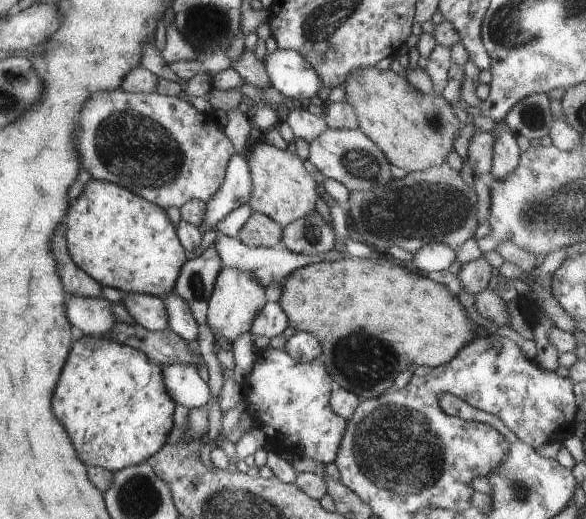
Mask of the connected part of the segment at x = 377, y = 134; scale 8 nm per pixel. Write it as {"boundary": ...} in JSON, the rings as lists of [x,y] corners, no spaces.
{"boundary":[[[376,65],[354,69],[344,81],[344,91],[346,91],[344,103],[350,103],[355,107],[358,129],[374,141],[392,165],[397,165],[408,172],[424,171],[442,165],[450,151],[454,150],[454,141],[462,127],[460,121],[456,119],[454,109],[442,95],[422,93],[414,89],[404,76],[396,74],[391,69],[379,70]]]}

